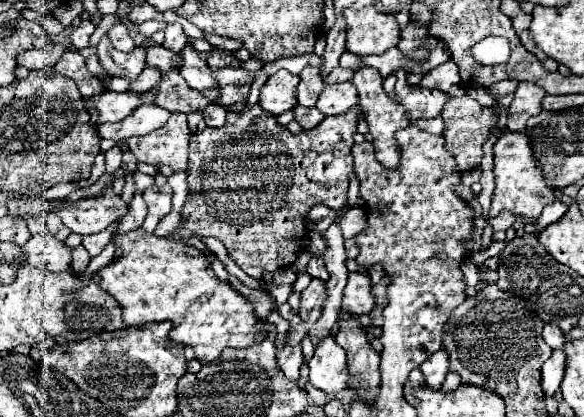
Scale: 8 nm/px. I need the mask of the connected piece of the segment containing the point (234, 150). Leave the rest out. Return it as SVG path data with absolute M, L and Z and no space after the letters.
M253 105L239 113L229 113L227 123L221 129L207 127L205 131L199 131L189 143L189 195L181 211L181 227L175 229L173 237L223 237L229 257L251 277L261 277L263 271L273 273L281 267L289 267L297 259L307 237L307 229L301 223L305 213L317 203L331 209L339 209L347 203L349 175L353 173L351 147L359 117L363 117L361 111L325 117L313 131L293 135L285 127L279 127L273 115L261 111L259 105Z

